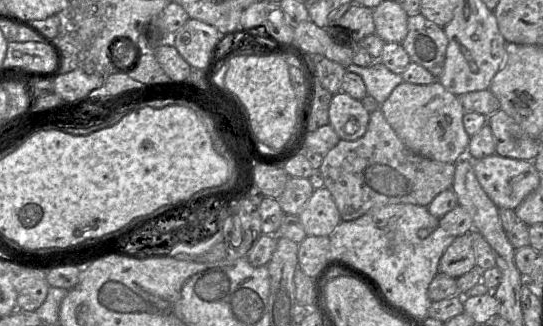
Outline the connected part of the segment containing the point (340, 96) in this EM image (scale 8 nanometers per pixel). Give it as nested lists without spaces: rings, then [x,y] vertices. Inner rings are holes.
[[[340,91],[333,95],[329,106],[329,124],[342,140],[355,141],[362,137],[370,120],[370,113],[361,100]]]

